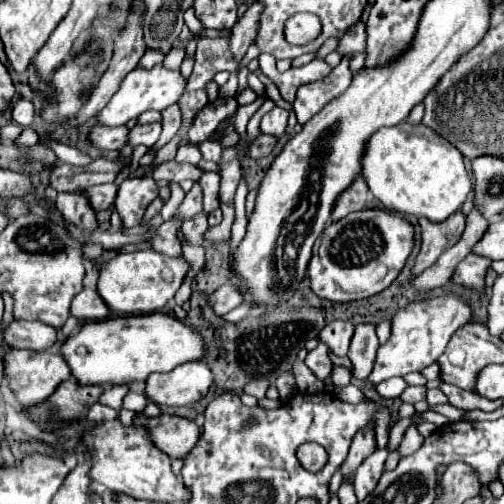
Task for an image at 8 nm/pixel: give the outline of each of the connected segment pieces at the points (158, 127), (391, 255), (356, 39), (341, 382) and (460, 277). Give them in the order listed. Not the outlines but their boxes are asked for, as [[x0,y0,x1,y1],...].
[[128,124,162,146],[308,208,414,302],[336,22,366,56],[332,366,350,388],[452,254,492,290]]

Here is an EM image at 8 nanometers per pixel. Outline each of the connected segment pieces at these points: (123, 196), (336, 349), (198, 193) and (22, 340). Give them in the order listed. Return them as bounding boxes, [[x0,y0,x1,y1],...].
[[116,176,158,228],[320,320,354,356],[178,184,202,218],[4,320,58,352]]

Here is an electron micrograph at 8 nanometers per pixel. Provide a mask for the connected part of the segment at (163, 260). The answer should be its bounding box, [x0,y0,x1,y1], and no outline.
[98,250,188,316]

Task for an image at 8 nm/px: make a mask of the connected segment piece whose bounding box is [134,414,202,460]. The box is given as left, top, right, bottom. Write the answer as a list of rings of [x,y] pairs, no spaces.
[[[138,414],[134,422],[144,424],[150,430],[154,444],[170,458],[178,460],[186,460],[186,456],[198,444],[198,438],[202,434],[194,420],[186,420],[180,416],[164,414],[156,418],[146,418],[144,414]]]

